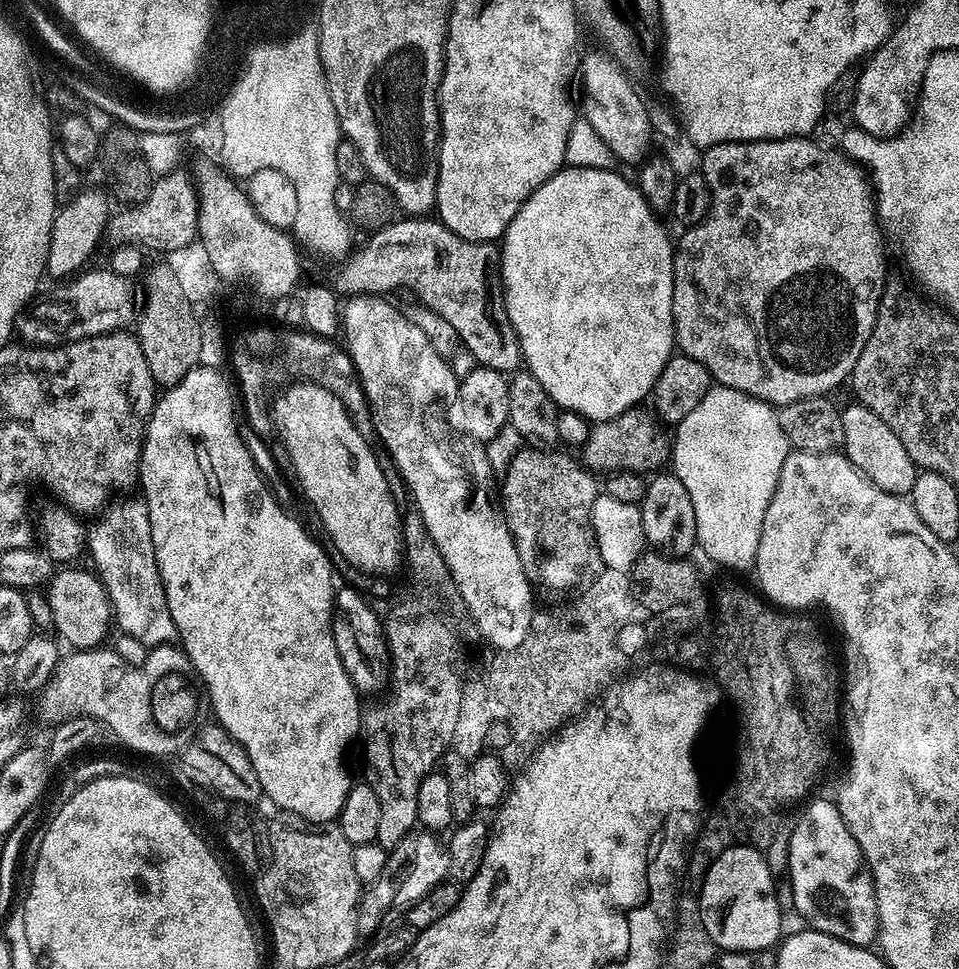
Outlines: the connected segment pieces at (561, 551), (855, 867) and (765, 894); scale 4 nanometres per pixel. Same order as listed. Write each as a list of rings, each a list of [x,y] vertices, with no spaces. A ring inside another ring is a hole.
[[[525,446],[509,468],[502,473],[504,485],[499,485],[498,496],[502,501],[504,520],[509,528],[518,530],[524,535],[522,559],[527,565],[528,579],[533,585],[545,588],[548,592],[557,592],[568,596],[571,592],[583,593],[596,580],[602,569],[600,551],[592,525],[592,507],[598,495],[597,477],[584,466],[575,455],[564,450],[545,450]]]
[[[814,800],[798,816],[790,838],[787,879],[792,881],[795,911],[801,912],[808,923],[805,925],[815,931],[825,932],[848,944],[871,945],[878,936],[872,873],[839,807],[833,801],[831,804],[828,800]]]
[[[745,844],[727,848],[708,867],[698,899],[700,920],[717,949],[730,952],[771,949],[781,939],[782,913],[776,901],[776,880],[770,874],[761,849],[747,848]]]

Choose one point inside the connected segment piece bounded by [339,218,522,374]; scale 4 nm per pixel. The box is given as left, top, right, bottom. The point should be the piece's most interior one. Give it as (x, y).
(454, 277)

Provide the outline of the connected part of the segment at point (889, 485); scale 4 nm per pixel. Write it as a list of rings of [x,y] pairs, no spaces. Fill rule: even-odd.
[[[852,402],[849,408],[842,411],[842,438],[844,439],[842,451],[848,461],[853,464],[878,490],[886,490],[895,496],[907,497],[912,491],[918,475],[916,463],[906,454],[906,446],[898,442],[898,434],[859,402]]]

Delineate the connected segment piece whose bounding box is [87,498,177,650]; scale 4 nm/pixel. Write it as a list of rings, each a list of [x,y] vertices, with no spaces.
[[[124,498],[121,504],[113,503],[111,507],[107,509],[106,515],[98,524],[92,526],[87,533],[87,551],[91,554],[95,571],[100,577],[101,584],[108,591],[108,598],[112,605],[112,611],[114,613],[115,623],[120,623],[120,628],[129,636],[132,640],[137,640],[140,644],[145,644],[145,649],[151,650],[158,648],[162,644],[172,644],[177,639],[176,627],[174,626],[174,618],[170,618],[170,610],[168,609],[168,603],[166,602],[166,594],[164,593],[164,583],[160,577],[160,571],[158,570],[158,562],[156,561],[156,555],[154,554],[154,538],[150,534],[150,518],[148,517],[148,505],[144,503],[143,499],[136,498],[136,500],[128,500],[132,498]]]

